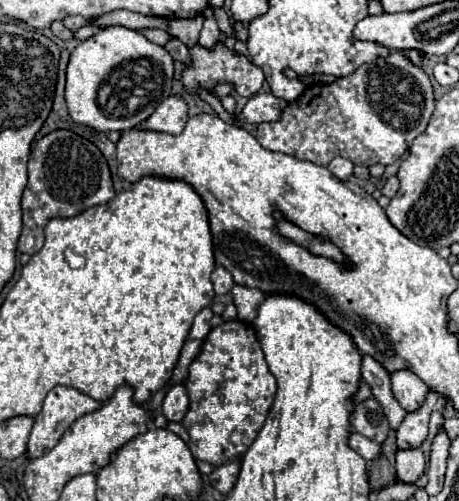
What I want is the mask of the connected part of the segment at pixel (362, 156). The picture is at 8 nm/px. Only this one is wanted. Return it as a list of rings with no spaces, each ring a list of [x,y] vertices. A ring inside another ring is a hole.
[[[394,50],[388,56],[380,56],[370,64],[362,64],[350,76],[336,78],[332,84],[310,84],[302,96],[290,102],[280,120],[264,122],[256,126],[258,142],[274,152],[284,152],[298,156],[302,160],[310,160],[314,164],[328,166],[332,158],[342,156],[354,162],[356,166],[374,166],[374,164],[392,164],[396,162],[414,142],[418,134],[426,130],[426,124],[434,112],[434,94],[432,84],[426,72],[412,64],[402,52]]]

